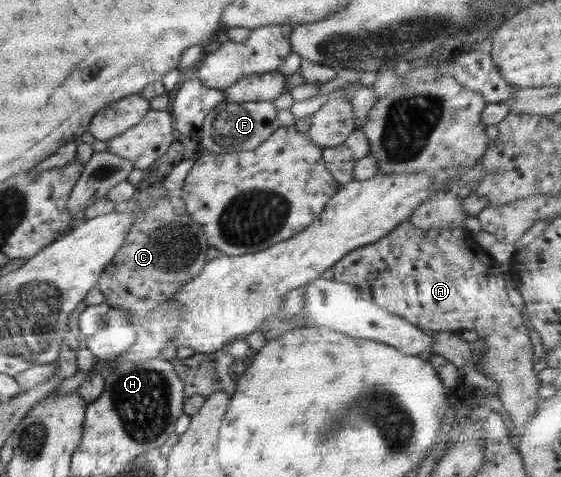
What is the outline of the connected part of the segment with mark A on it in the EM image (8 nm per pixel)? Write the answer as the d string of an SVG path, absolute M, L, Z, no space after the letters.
M407 220L379 241L349 251L331 268L334 280L357 287L360 293L370 297L378 307L399 315L421 330L455 333L476 331L479 337L486 340L478 371L498 384L499 399L504 406L505 415L510 419L514 433L520 434L539 404L538 367L532 363L534 354L537 353L532 349L522 315L508 301L506 281L502 279L499 264L488 257L488 252L477 244L465 228L420 229Z

